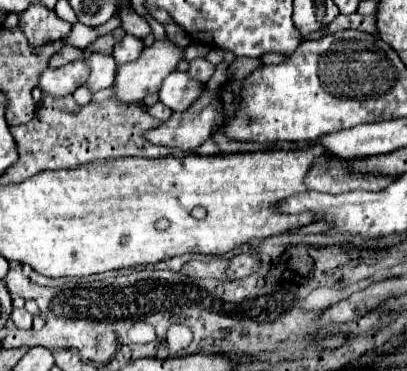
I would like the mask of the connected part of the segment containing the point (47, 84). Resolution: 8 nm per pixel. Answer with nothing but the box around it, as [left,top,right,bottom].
[38,56,88,96]

